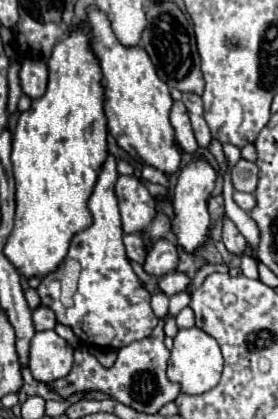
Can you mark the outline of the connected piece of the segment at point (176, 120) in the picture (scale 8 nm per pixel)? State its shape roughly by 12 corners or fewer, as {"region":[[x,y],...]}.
{"region":[[173,102],[169,118],[179,146],[195,154],[193,128],[183,102]]}

